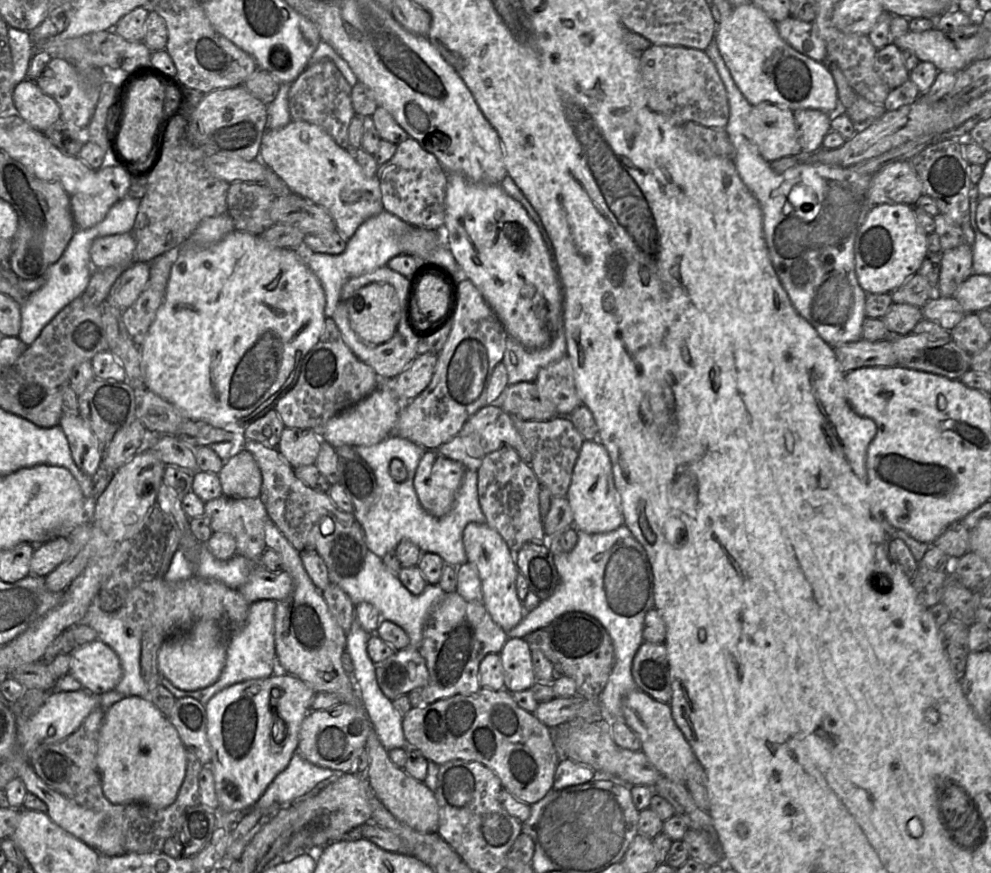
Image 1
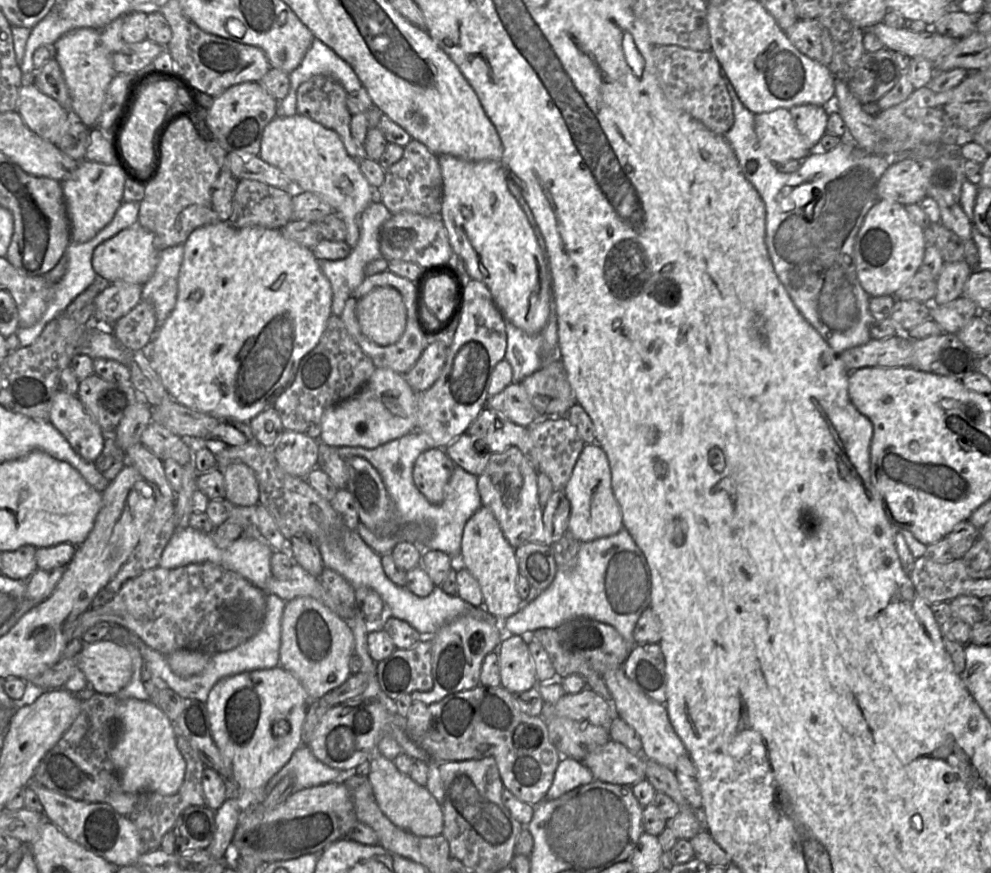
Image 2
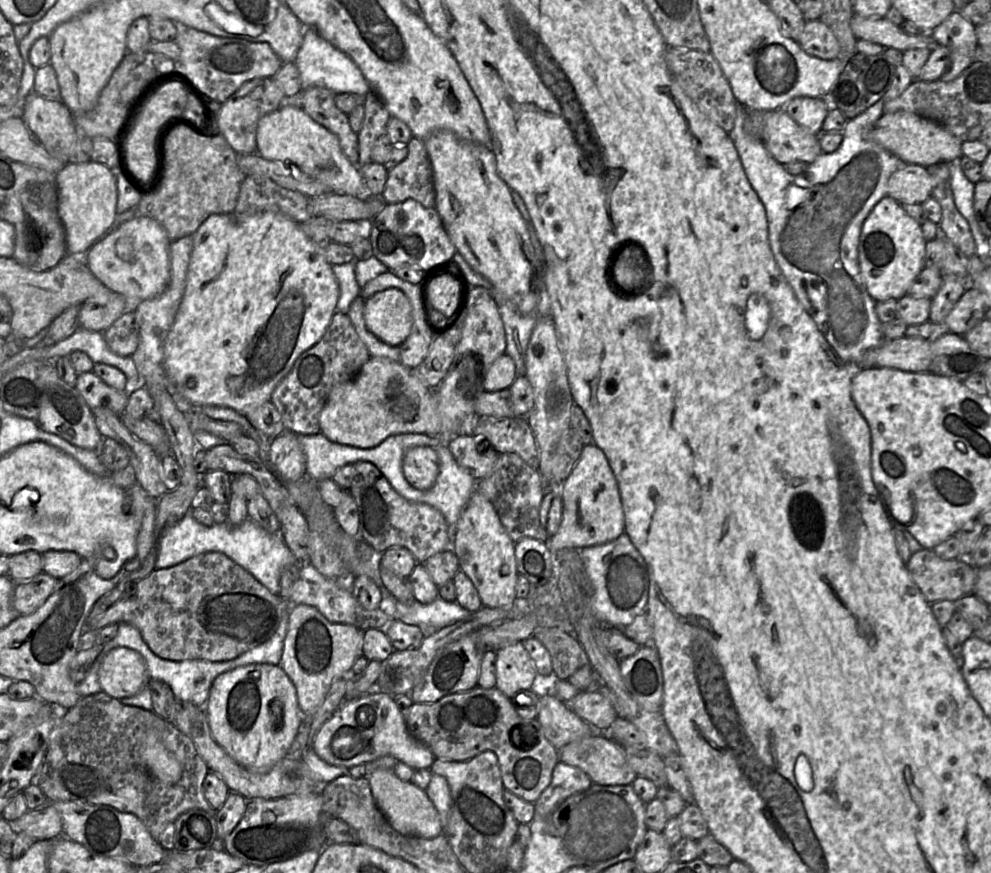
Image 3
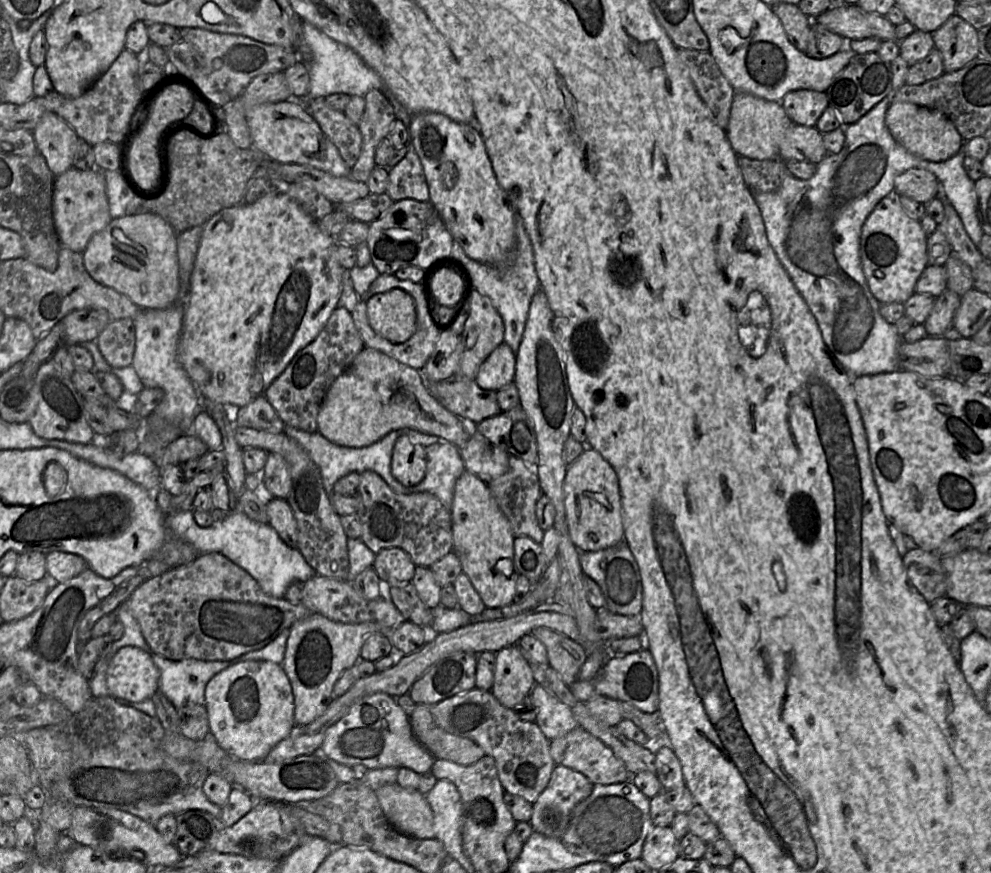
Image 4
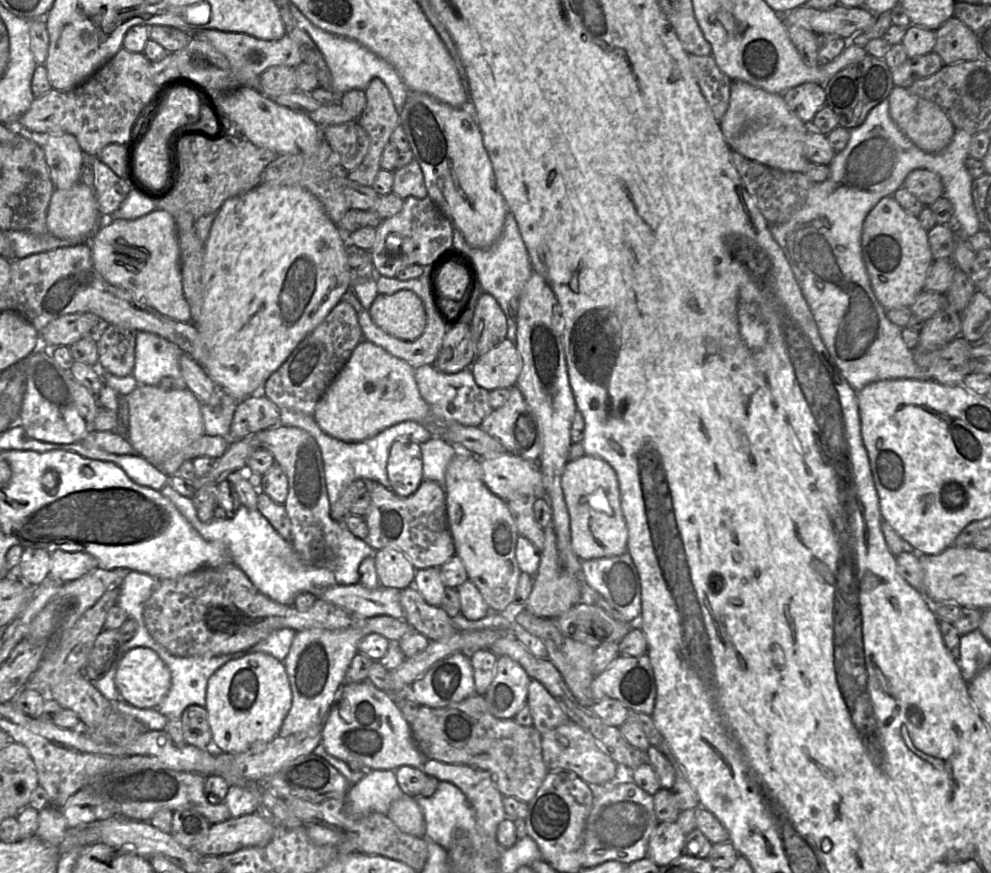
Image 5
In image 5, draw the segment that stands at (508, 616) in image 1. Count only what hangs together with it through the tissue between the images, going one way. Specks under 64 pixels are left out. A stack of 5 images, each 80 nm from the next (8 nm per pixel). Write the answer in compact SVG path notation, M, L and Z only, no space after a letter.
M463 451L447 465L444 489L455 555L463 562L468 580L477 587L490 612L509 613L522 572L516 560L519 532L507 502L484 484L480 458Z

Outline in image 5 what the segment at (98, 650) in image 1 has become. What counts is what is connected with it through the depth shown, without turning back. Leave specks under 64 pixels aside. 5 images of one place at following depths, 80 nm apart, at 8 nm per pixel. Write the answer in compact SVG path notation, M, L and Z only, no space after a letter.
M137 647L128 651L121 659L115 685L120 699L139 709L158 708L171 687L171 672L163 660L154 651Z

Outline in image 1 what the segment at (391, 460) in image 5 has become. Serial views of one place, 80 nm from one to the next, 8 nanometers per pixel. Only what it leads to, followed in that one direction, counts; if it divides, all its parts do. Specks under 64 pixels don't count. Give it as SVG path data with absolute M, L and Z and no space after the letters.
M426 449L414 477L419 502L426 512L442 517L450 511L466 470L437 450Z

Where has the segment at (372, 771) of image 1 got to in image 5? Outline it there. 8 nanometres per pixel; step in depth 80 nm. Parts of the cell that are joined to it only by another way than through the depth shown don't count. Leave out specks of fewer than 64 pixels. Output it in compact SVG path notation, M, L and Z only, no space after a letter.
M405 795L395 800L389 808L387 817L404 833L419 838L426 835L423 812L414 797Z

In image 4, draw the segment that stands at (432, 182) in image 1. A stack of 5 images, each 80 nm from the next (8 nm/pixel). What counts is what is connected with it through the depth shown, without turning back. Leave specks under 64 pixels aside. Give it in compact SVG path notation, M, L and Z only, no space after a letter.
M409 142L405 157L389 169L386 194L395 202L415 199L429 202L429 189L421 161Z

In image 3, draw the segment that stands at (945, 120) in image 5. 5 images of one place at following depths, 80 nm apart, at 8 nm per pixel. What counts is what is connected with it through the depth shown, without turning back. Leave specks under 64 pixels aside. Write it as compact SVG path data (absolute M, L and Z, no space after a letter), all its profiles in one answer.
M905 111L883 114L869 130L868 139L896 155L904 163L924 167L958 160L962 156L964 143L942 125Z

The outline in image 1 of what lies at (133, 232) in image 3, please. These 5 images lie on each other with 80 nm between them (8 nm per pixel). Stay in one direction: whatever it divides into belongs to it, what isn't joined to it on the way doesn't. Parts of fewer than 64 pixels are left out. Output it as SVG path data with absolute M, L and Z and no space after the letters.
M122 233L96 238L90 249L90 257L94 269L106 268L113 265L130 265L133 262L133 253L136 242L132 233Z

